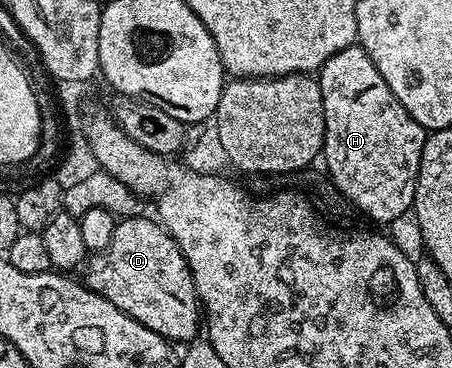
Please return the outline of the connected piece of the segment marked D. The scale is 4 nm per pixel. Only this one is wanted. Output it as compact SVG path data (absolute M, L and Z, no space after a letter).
M146 215L119 218L112 233L112 241L108 241L102 251L93 252L85 260L85 269L86 272L80 275L80 279L89 291L100 293L105 299L112 301L116 309L128 313L128 317L140 321L140 325L148 325L152 333L160 333L160 337L175 345L186 345L199 338L200 304L194 288L194 278L192 273L186 270L186 259L178 248L178 242L166 232L157 218Z

